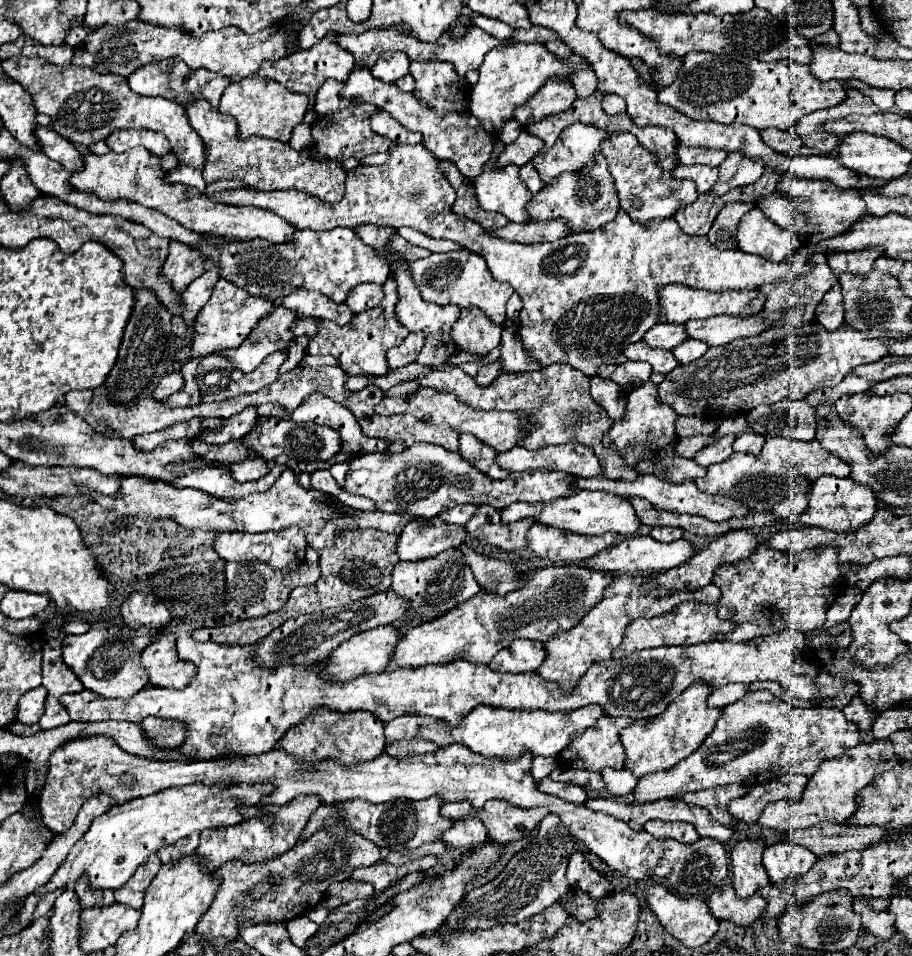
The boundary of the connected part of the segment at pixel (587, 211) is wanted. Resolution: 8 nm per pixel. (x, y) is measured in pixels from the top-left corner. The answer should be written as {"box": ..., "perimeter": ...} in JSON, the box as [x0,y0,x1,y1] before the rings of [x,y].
{"box":[527,156,619,234],"perimeter":[[[603,156],[595,158],[593,168],[557,176],[549,186],[545,186],[539,194],[535,194],[533,200],[529,200],[527,204],[527,214],[531,222],[563,218],[567,220],[571,234],[603,228],[607,222],[615,220],[617,212],[619,212],[619,198],[617,198],[613,178],[607,170],[607,162]]]}

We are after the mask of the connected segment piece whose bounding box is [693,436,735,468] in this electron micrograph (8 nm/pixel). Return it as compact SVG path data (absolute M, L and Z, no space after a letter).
M725 436L721 440L717 440L715 444L703 448L693 460L705 468L711 464L717 464L717 462L723 462L733 454L733 440L735 440L735 436Z

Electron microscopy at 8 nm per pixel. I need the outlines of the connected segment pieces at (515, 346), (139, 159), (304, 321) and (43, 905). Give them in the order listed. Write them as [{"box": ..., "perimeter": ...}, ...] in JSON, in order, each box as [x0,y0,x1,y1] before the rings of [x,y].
[{"box":[499,326,539,372],"perimeter":[[[503,326],[501,334],[501,351],[499,360],[503,364],[503,372],[525,372],[525,370],[539,370],[539,364],[535,364],[523,350],[521,340],[515,328]]]},{"box":[71,148,295,244],"perimeter":[[[133,148],[131,152],[115,154],[109,152],[105,156],[89,154],[83,158],[85,166],[81,172],[75,172],[71,176],[71,186],[83,192],[93,192],[103,200],[131,200],[141,206],[153,208],[163,212],[165,216],[181,222],[185,228],[201,232],[201,234],[215,234],[215,236],[227,236],[237,240],[273,240],[275,244],[285,244],[293,234],[295,226],[277,216],[275,212],[267,212],[263,208],[255,206],[229,206],[229,204],[217,204],[209,198],[199,196],[199,190],[185,186],[185,184],[165,184],[159,168],[159,158],[153,156],[145,148]]]},{"box":[291,318,321,338],"perimeter":[[[297,318],[295,324],[291,326],[291,334],[295,338],[299,338],[299,336],[313,338],[315,332],[319,332],[319,324],[321,324],[321,320],[317,320],[317,318]]]},{"box":[33,892,59,920],"perimeter":[[[53,892],[53,894],[47,894],[41,902],[39,902],[39,906],[37,906],[37,910],[35,910],[35,914],[33,914],[33,920],[35,918],[39,918],[39,916],[45,916],[51,908],[53,908],[53,902],[55,902],[55,898],[59,896],[59,892]]]}]

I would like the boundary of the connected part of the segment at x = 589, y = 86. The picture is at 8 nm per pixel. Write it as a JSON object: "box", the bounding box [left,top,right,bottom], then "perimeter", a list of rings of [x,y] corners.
{"box":[573,70,597,98],"perimeter":[[[581,70],[573,76],[573,86],[577,90],[577,98],[587,98],[595,92],[597,86],[597,78],[593,70]]]}

